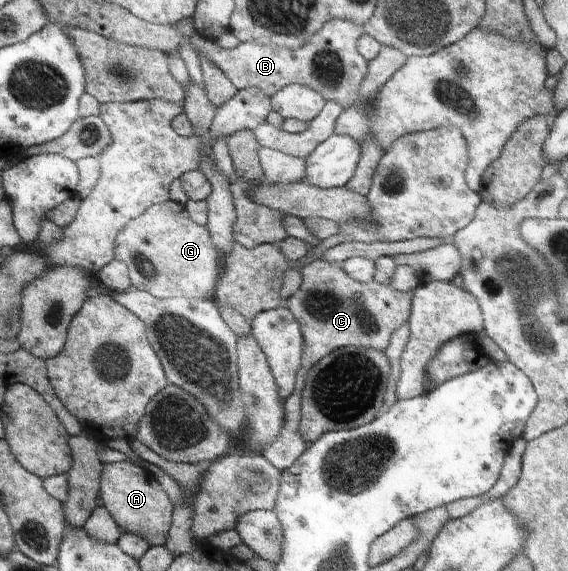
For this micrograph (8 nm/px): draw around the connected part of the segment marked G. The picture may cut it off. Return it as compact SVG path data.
M166 201L148 207L136 219L130 219L122 231L118 231L114 239L114 260L126 265L129 272L131 286L150 293L157 299L165 298L193 298L214 300L215 288L220 273L218 253L214 250L212 235L206 226L201 227L192 221L185 205Z

